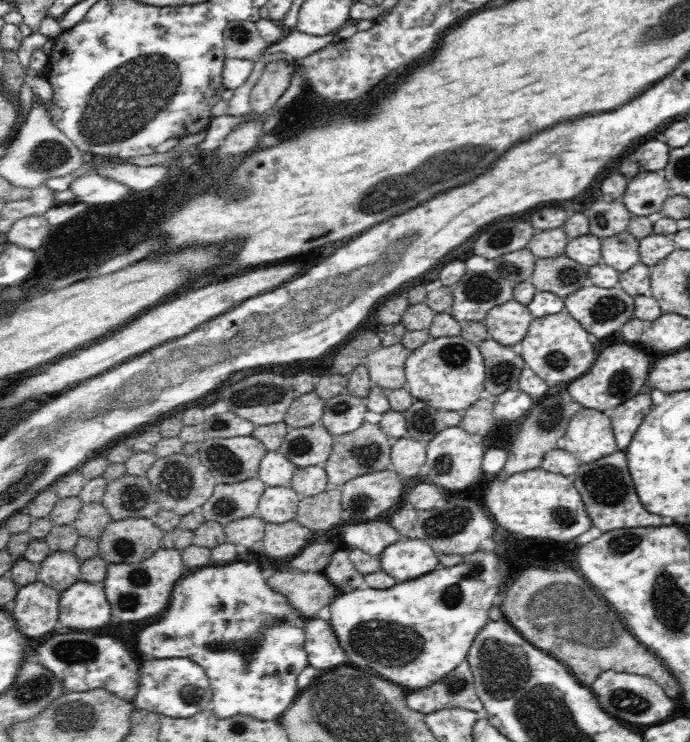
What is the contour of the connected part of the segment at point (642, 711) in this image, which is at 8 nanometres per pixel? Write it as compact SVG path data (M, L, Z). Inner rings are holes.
M606 671L592 683L592 692L596 694L600 706L614 718L626 720L630 724L656 724L660 720L668 720L674 710L674 700L660 685L649 676L639 673Z

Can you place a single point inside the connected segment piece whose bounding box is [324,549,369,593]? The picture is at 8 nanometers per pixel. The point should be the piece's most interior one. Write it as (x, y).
(341, 573)

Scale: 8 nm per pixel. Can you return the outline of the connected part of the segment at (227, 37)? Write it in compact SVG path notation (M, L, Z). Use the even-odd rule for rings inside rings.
M230 21L223 30L223 49L227 58L256 60L268 46L252 21Z

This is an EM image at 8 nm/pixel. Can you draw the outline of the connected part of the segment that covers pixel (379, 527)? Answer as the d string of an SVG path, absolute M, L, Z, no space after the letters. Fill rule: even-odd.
M374 520L343 526L342 540L347 547L360 548L367 554L382 555L392 544L403 540L400 533L386 520Z

